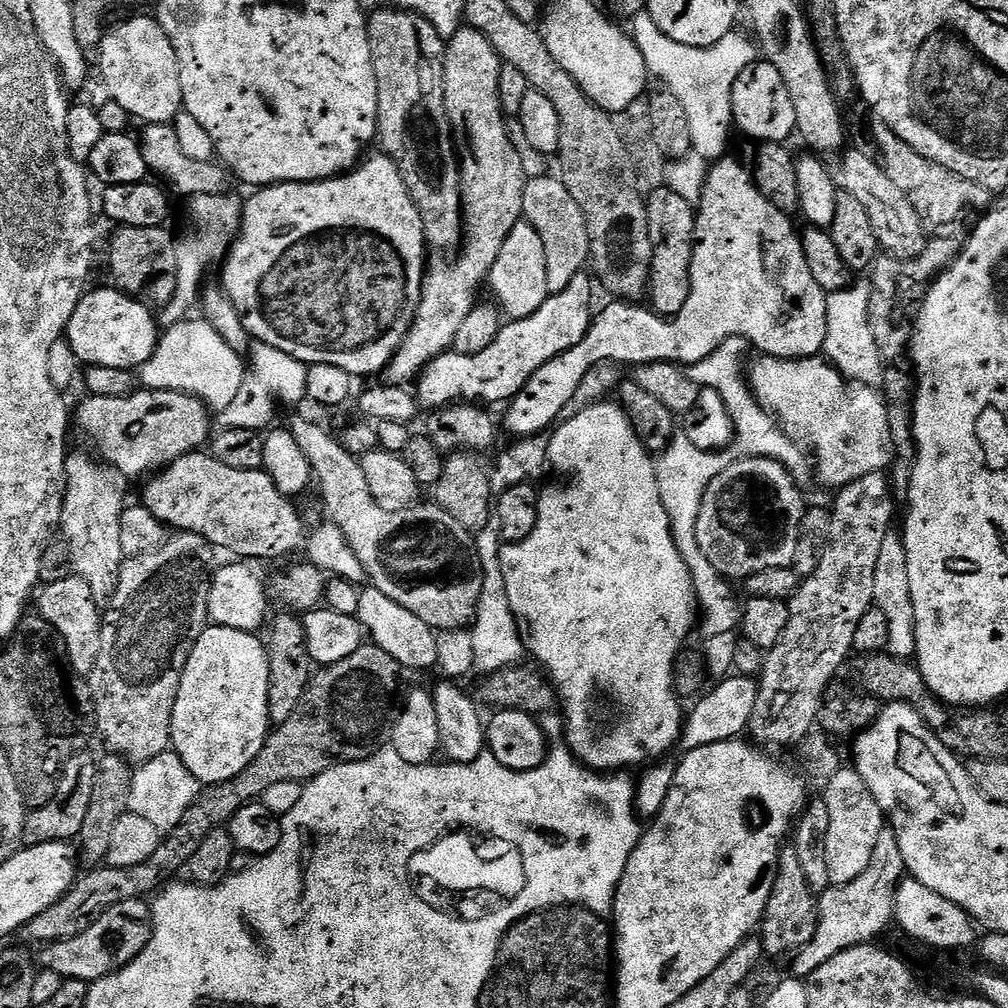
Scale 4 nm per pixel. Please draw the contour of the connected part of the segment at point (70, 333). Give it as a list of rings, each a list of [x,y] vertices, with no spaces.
[[[115,286],[93,287],[80,299],[68,324],[66,339],[82,362],[94,362],[98,367],[135,369],[138,362],[152,357],[153,347],[160,343],[161,329],[152,321],[153,309],[139,303],[135,296],[122,294]]]

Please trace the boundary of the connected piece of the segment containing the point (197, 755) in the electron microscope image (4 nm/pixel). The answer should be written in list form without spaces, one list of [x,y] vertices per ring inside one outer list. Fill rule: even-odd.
[[[205,628],[186,662],[186,670],[182,670],[182,682],[178,686],[172,715],[171,751],[182,758],[186,770],[190,770],[190,774],[194,774],[194,778],[204,786],[226,782],[242,774],[242,770],[258,758],[262,746],[268,741],[269,698],[270,662],[265,641],[259,635],[233,628]]]

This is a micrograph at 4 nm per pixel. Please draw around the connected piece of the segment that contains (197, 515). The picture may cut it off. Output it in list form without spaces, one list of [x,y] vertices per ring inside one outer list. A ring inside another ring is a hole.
[[[197,450],[178,458],[168,467],[161,468],[145,484],[148,485],[144,488],[142,506],[150,510],[154,518],[161,520],[169,529],[205,536],[213,549],[225,548],[226,551],[236,555],[233,557],[251,558],[253,561],[276,560],[279,556],[288,556],[291,552],[298,551],[305,543],[304,552],[308,555],[305,556],[307,563],[321,568],[329,577],[349,580],[351,584],[357,586],[365,583],[362,562],[358,562],[357,555],[346,542],[342,530],[338,530],[336,524],[323,522],[324,524],[318,525],[308,536],[299,510],[292,505],[295,503],[284,496],[278,490],[278,486],[274,486],[274,482],[263,470],[234,470],[234,466],[225,466],[207,451]]]

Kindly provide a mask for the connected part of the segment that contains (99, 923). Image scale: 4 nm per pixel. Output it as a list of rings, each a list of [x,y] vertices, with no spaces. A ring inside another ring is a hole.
[[[131,900],[130,902],[118,902],[118,906],[110,906],[90,927],[82,934],[78,934],[72,940],[66,940],[59,944],[50,944],[43,949],[43,967],[48,970],[55,970],[65,978],[73,980],[86,980],[95,982],[111,972],[117,972],[125,968],[150,942],[152,937],[152,910],[144,900]]]

